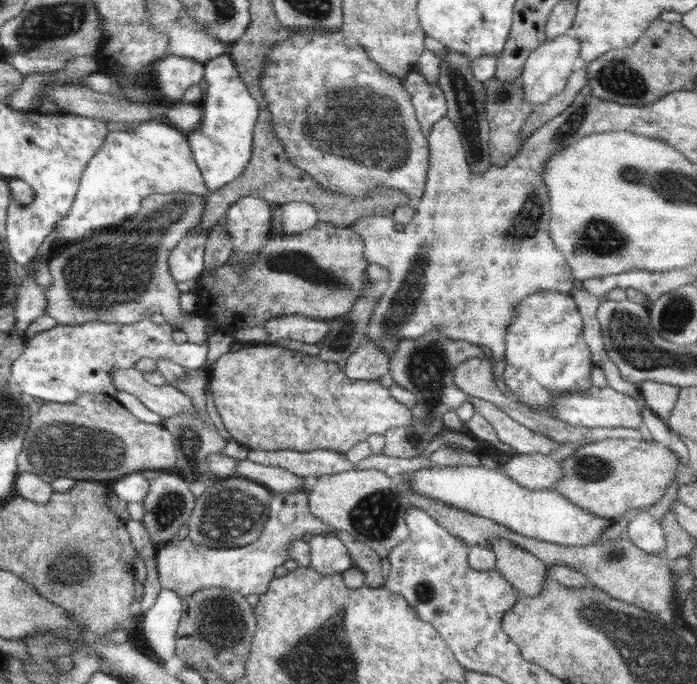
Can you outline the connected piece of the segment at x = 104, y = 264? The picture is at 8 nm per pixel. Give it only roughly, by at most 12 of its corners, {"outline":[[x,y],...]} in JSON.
{"outline":[[152,194],[48,261],[58,325],[184,324],[171,250],[206,195]]}

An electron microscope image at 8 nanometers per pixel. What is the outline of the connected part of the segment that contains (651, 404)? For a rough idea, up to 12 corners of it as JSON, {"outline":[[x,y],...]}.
{"outline":[[644,380],[638,389],[647,408],[665,423],[679,386]]}

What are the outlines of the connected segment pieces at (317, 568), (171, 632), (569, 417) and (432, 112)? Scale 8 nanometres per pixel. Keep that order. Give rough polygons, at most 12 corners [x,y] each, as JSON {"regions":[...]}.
{"regions":[[[334,535],[309,537],[310,565],[332,577],[353,560]],[[162,589],[142,614],[142,645],[162,662],[175,654],[178,594]],[[611,387],[554,400],[562,422],[640,428],[640,405]],[[417,70],[402,82],[422,134],[447,116],[439,82]]]}

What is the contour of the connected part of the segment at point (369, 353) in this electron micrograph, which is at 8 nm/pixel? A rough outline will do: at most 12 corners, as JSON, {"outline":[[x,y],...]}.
{"outline":[[366,340],[347,359],[350,380],[385,382],[390,359]]}

